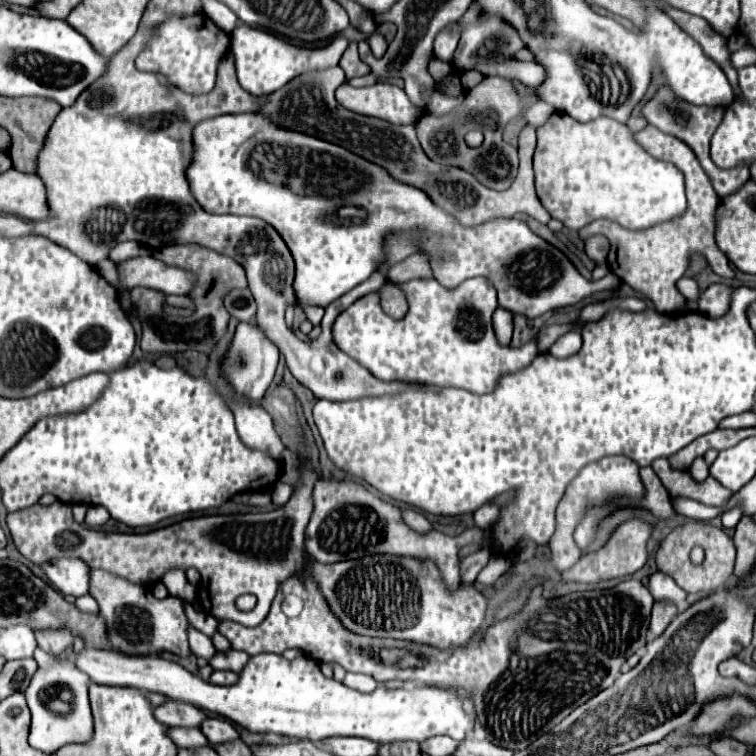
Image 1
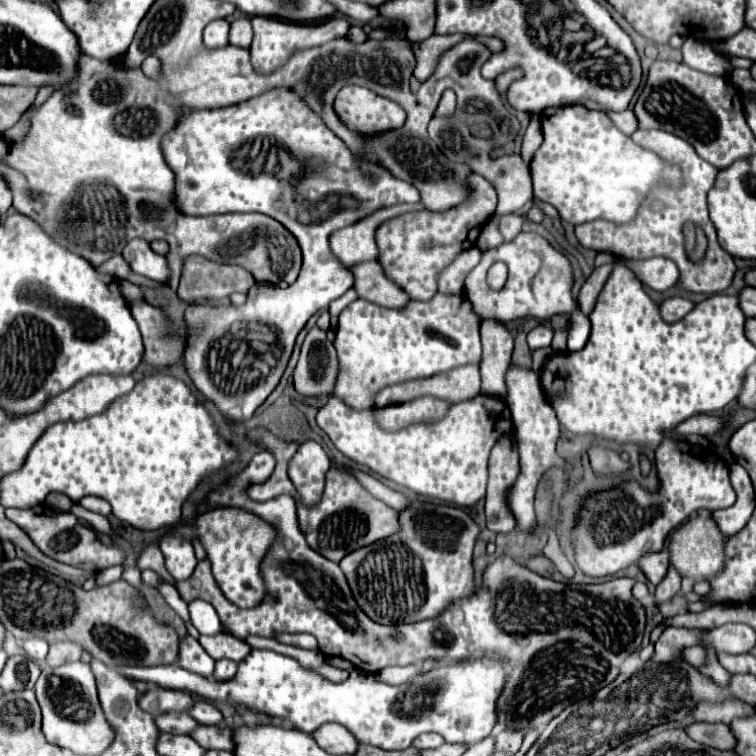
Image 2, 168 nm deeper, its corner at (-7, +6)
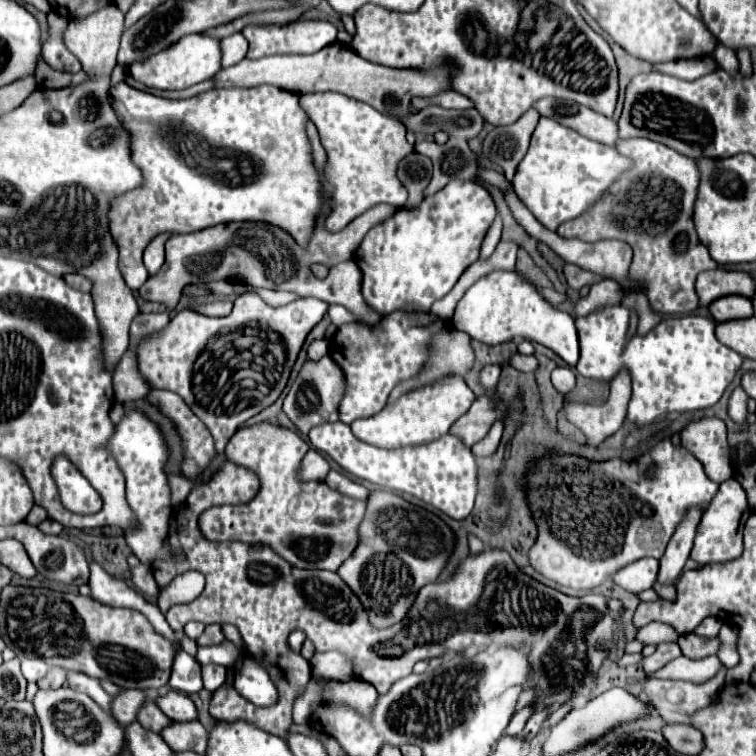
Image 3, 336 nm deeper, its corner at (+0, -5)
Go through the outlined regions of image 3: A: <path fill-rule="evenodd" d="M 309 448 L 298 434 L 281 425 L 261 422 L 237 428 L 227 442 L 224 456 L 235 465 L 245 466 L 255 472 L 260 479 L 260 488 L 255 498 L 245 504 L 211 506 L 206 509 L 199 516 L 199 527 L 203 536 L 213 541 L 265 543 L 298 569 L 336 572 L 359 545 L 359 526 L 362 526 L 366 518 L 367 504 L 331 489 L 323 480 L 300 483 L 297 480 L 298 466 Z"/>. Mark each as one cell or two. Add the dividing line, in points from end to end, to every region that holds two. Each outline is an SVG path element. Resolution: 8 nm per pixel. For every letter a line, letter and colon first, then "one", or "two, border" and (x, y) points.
A: one

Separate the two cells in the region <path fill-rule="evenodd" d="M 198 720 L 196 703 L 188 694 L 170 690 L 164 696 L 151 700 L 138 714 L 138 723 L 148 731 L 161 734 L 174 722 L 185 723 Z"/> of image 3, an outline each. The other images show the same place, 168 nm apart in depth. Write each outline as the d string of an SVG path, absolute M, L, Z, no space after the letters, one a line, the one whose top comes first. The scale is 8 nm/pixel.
M170 690L164 696L155 699L157 707L176 723L195 722L198 720L196 703L188 694L177 690Z
M151 700L139 711L138 723L152 733L161 734L174 722L163 714L163 711L157 707L155 700Z

